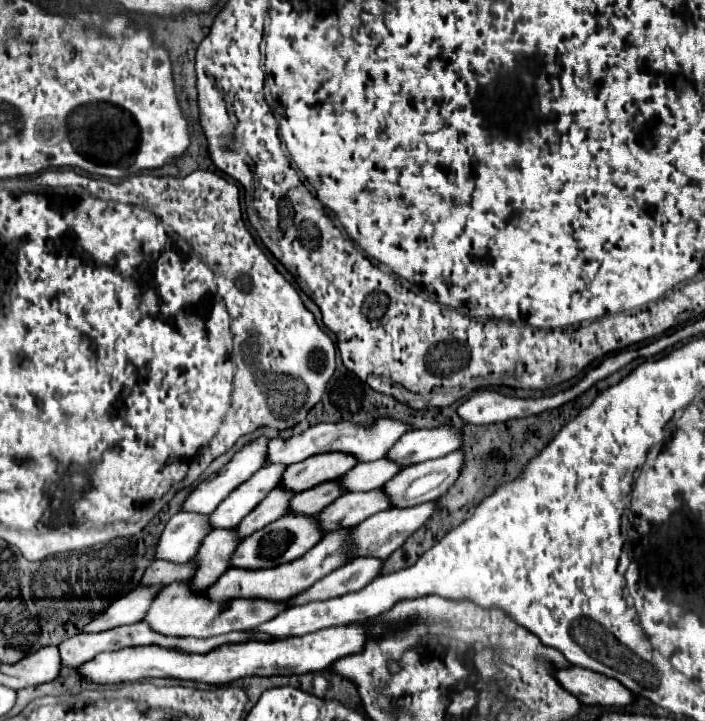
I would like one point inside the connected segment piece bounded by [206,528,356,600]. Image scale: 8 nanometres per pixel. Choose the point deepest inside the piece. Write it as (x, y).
(336, 548)

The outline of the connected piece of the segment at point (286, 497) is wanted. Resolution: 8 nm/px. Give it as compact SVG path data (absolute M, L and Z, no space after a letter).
M274 488L240 524L238 524L238 534L242 538L250 536L252 532L264 528L266 524L274 522L276 518L284 516L290 508L290 500L292 500L292 492L284 492L282 488Z

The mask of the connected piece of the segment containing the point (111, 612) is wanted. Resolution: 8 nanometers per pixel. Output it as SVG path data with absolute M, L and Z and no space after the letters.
M138 584L132 592L128 592L128 596L122 596L102 616L92 620L84 628L84 632L102 632L116 626L140 622L144 618L144 612L148 612L148 608L152 606L152 600L156 600L156 592L160 592L160 588Z

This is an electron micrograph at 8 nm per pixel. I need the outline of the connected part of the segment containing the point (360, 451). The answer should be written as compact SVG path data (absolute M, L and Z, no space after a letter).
M378 418L368 426L362 426L358 422L318 422L310 426L306 432L290 438L274 438L268 444L268 464L270 462L282 462L282 464L296 464L300 460L306 460L308 456L322 454L322 452L348 452L354 454L360 462L372 462L380 456L384 458L388 454L388 448L408 432L408 424L396 418Z

